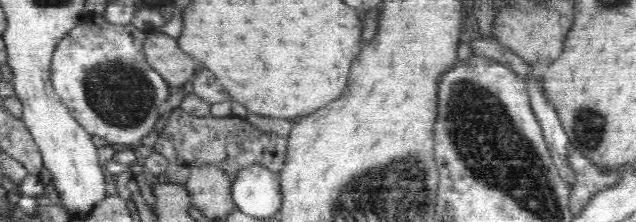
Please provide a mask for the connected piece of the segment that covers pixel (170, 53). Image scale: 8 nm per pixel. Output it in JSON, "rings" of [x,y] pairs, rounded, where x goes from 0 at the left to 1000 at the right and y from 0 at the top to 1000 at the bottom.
{"rings":[[[233,140],[226,230],[237,297],[269,383],[288,383],[310,329],[310,270],[288,234],[277,171],[256,144]]]}

